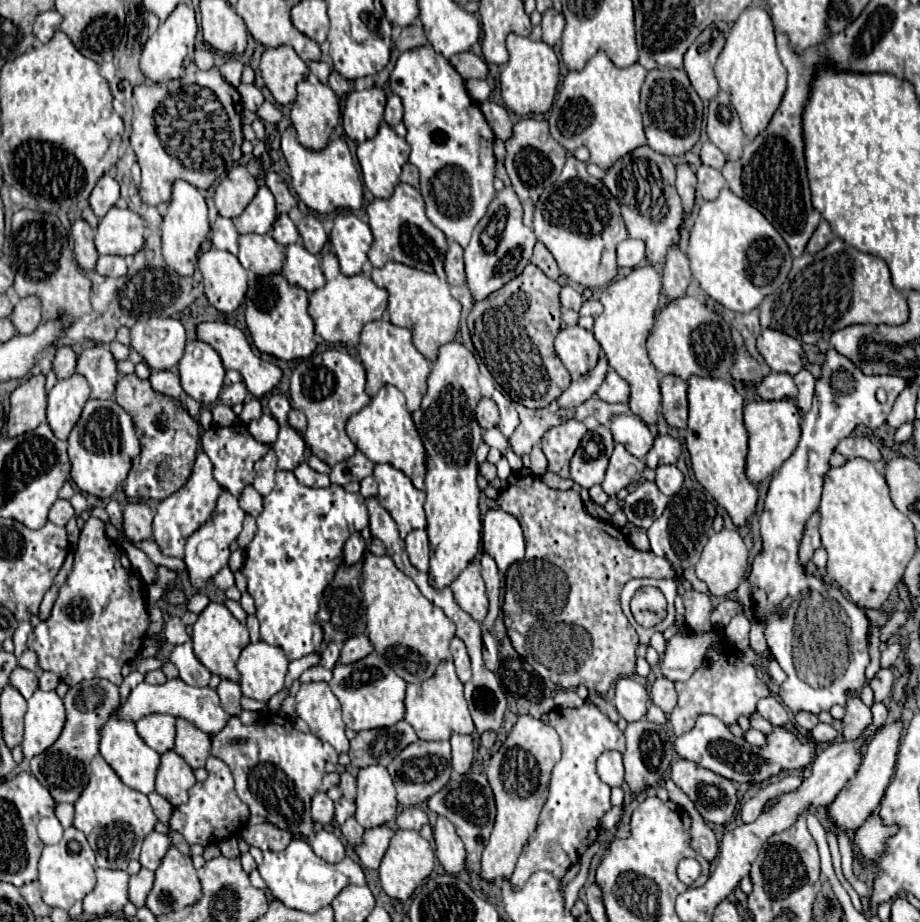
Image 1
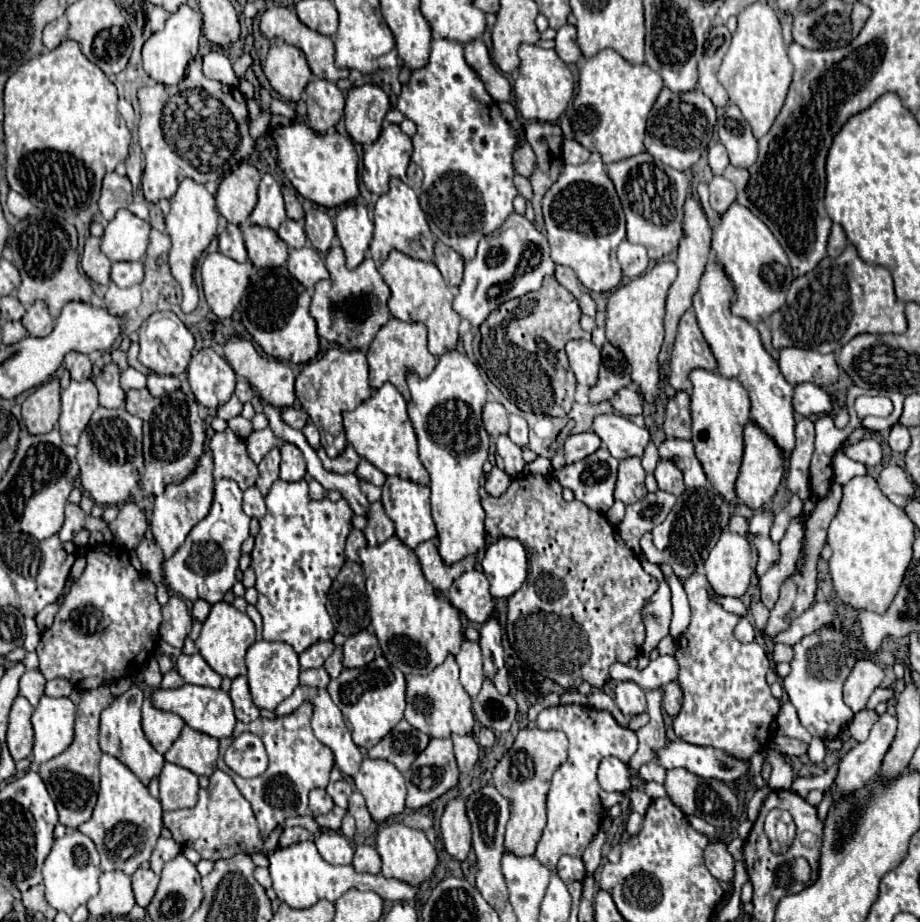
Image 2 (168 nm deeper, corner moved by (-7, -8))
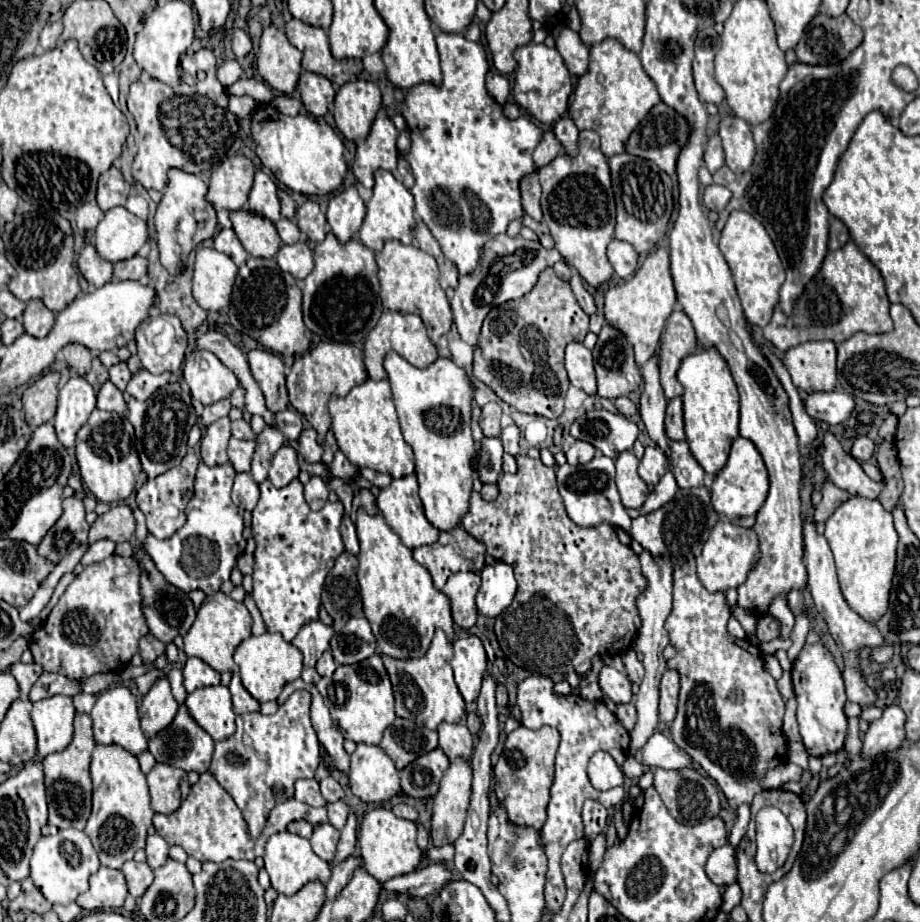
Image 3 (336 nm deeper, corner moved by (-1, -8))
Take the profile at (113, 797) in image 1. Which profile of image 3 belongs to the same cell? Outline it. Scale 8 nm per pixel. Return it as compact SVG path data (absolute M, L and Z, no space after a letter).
M97 744L91 760L91 780L93 810L85 826L85 834L91 838L99 856L103 856L99 858L101 864L109 868L121 868L121 864L125 860L131 860L139 848L145 848L145 836L155 814L149 806L145 774L141 772L135 754L127 752L119 744Z

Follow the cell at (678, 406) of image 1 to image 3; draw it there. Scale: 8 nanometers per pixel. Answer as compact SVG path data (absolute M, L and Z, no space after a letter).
M673 398L667 404L667 416L665 416L665 430L671 440L685 440L685 428L683 428L683 400Z

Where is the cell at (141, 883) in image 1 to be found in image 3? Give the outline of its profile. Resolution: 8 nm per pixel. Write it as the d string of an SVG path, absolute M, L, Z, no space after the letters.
M129 860L123 864L121 872L125 874L125 880L127 880L127 886L129 886L129 894L133 898L141 898L143 892L151 886L153 882L153 870L149 868L147 862L135 862L135 860Z

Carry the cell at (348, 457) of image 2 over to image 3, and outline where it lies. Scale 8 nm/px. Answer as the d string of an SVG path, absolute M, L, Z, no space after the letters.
M329 430L324 443L323 462L329 464L329 462L333 460L333 454L335 454L335 452L337 452L337 442L335 442L335 438L333 438L332 430Z

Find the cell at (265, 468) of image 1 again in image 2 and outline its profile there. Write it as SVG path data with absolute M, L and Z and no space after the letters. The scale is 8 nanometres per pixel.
M271 450L261 462L259 462L259 478L257 478L257 488L267 496L271 484L279 478L279 450Z

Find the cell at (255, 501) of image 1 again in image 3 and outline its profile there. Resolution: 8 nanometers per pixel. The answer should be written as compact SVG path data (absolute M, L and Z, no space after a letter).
M241 472L241 474L235 476L231 498L243 510L255 508L255 504L259 502L259 486L255 484L255 480L251 478L249 472Z

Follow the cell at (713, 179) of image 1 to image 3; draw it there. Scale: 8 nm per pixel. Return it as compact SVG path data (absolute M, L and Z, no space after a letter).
M711 184L705 188L705 194L703 194L703 202L709 210L715 210L715 212L721 212L727 202L731 200L731 192L725 188L725 186L719 186L719 184Z

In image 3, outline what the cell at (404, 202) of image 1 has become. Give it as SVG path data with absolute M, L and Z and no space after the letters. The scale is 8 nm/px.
M377 170L373 196L367 204L367 216L359 230L361 242L375 252L379 252L383 248L383 242L387 242L387 240L399 240L403 244L411 244L413 236L415 236L415 224L417 224L417 220L415 220L415 212L413 212L411 192L401 182L397 182L389 170Z

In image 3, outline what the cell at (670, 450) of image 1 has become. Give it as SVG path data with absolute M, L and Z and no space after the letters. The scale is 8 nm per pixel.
M671 442L671 470L675 474L675 480L679 488L693 488L703 486L705 470L697 460L693 458L689 444L683 442Z

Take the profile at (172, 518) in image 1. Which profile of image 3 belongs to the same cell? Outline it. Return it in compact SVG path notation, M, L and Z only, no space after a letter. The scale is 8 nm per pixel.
M189 450L179 466L169 468L167 472L159 474L155 480L145 482L137 490L137 506L145 514L147 528L153 536L169 538L173 532L177 532L177 528L181 528L181 524L185 524L185 508L189 498L193 496L193 480L195 480L197 464L199 464L199 456L195 454L195 450Z

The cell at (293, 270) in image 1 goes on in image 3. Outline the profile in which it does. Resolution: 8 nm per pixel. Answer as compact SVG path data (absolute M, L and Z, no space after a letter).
M305 242L297 244L285 244L277 252L277 264L283 272L289 272L297 280L303 280L313 270L313 252Z

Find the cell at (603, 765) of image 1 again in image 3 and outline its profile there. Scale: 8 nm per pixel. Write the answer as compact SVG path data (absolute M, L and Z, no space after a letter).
M597 752L589 762L589 780L597 790L623 786L623 772L607 752Z

